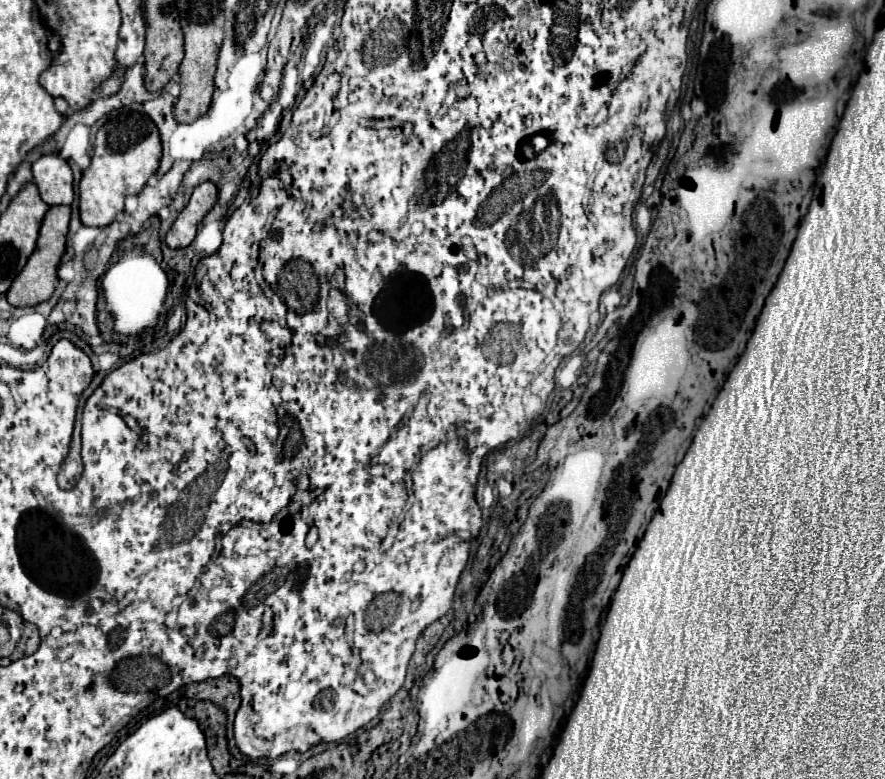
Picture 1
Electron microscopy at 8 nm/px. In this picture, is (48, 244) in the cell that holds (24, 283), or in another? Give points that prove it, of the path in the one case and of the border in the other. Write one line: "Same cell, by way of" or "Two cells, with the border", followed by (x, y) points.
Same cell, by way of (41, 265)

